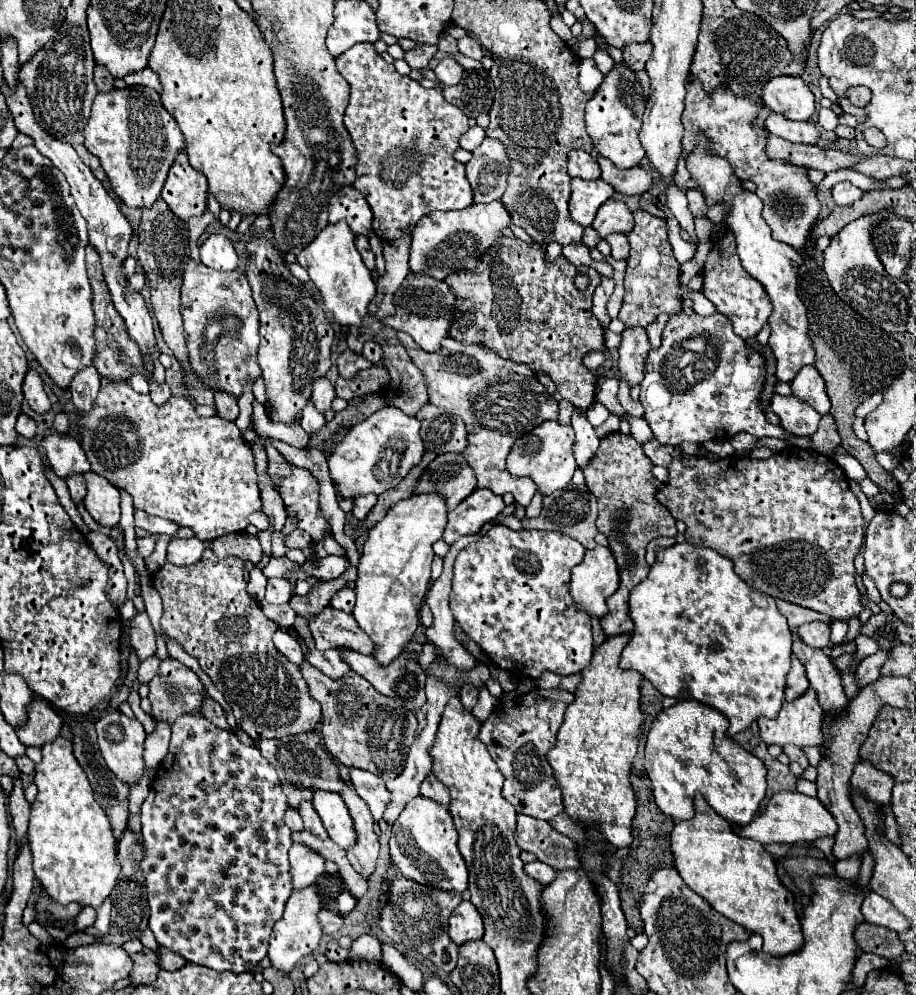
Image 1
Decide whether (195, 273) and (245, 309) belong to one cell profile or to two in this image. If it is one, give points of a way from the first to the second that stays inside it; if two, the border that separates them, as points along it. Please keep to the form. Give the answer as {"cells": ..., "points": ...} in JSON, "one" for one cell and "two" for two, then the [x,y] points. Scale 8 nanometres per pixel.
{"cells":"one","points":[[221,294],[243,312]]}

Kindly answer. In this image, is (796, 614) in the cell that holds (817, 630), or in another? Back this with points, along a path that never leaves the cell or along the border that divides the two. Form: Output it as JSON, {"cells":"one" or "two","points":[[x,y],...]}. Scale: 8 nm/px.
{"cells":"two","points":[[795,631],[796,628],[799,627],[799,625],[802,625],[806,622],[816,620],[829,622]]}

